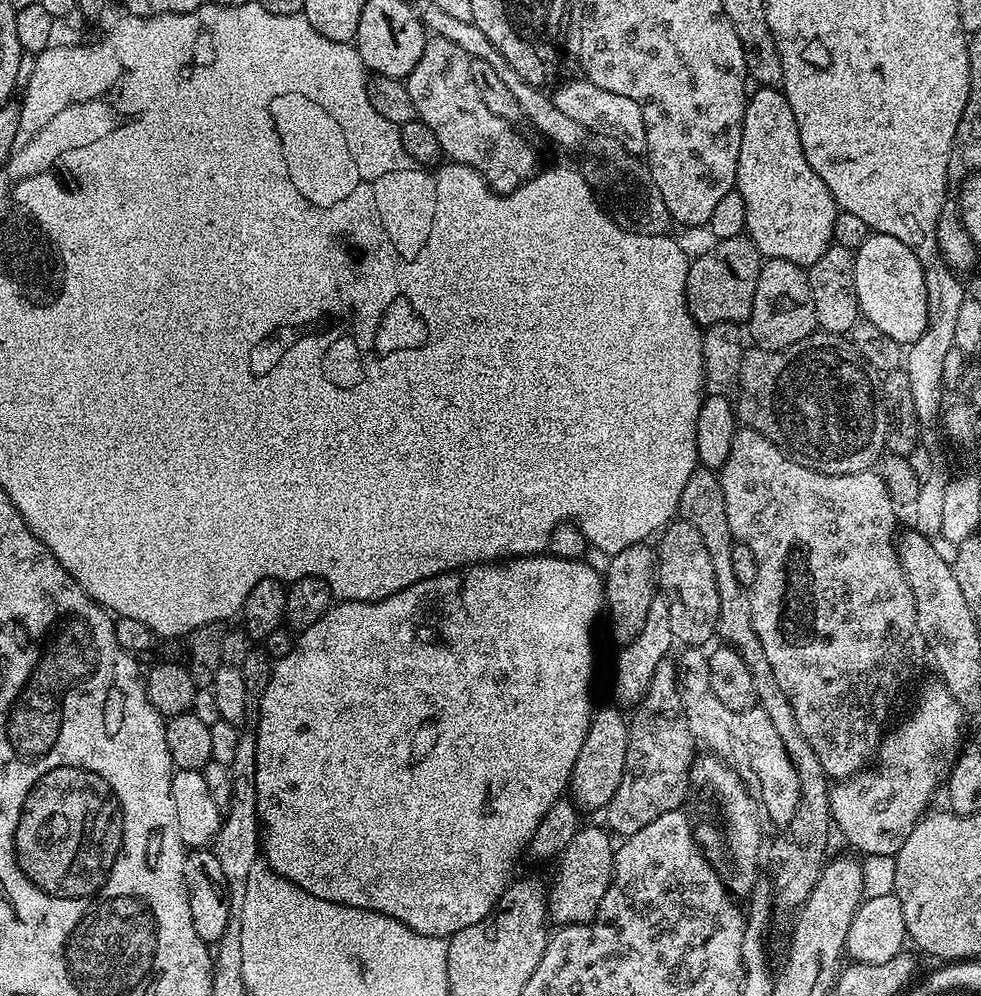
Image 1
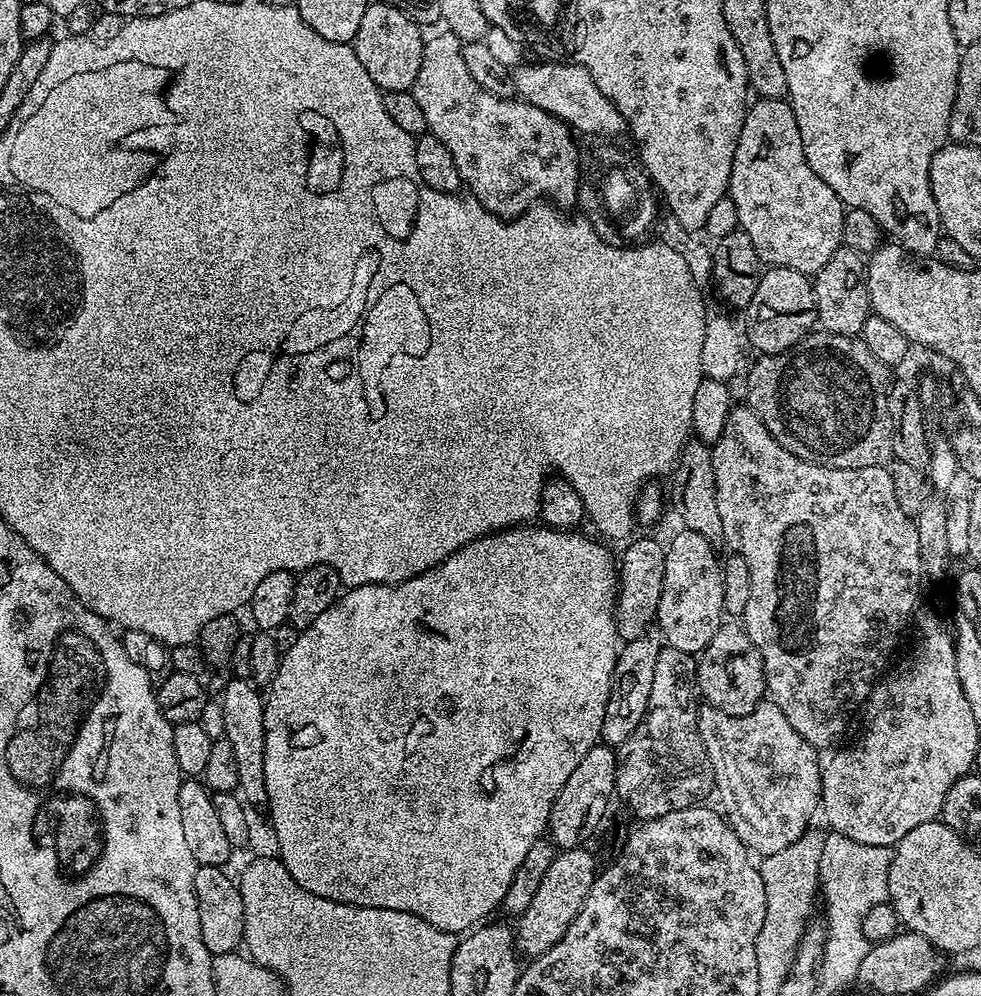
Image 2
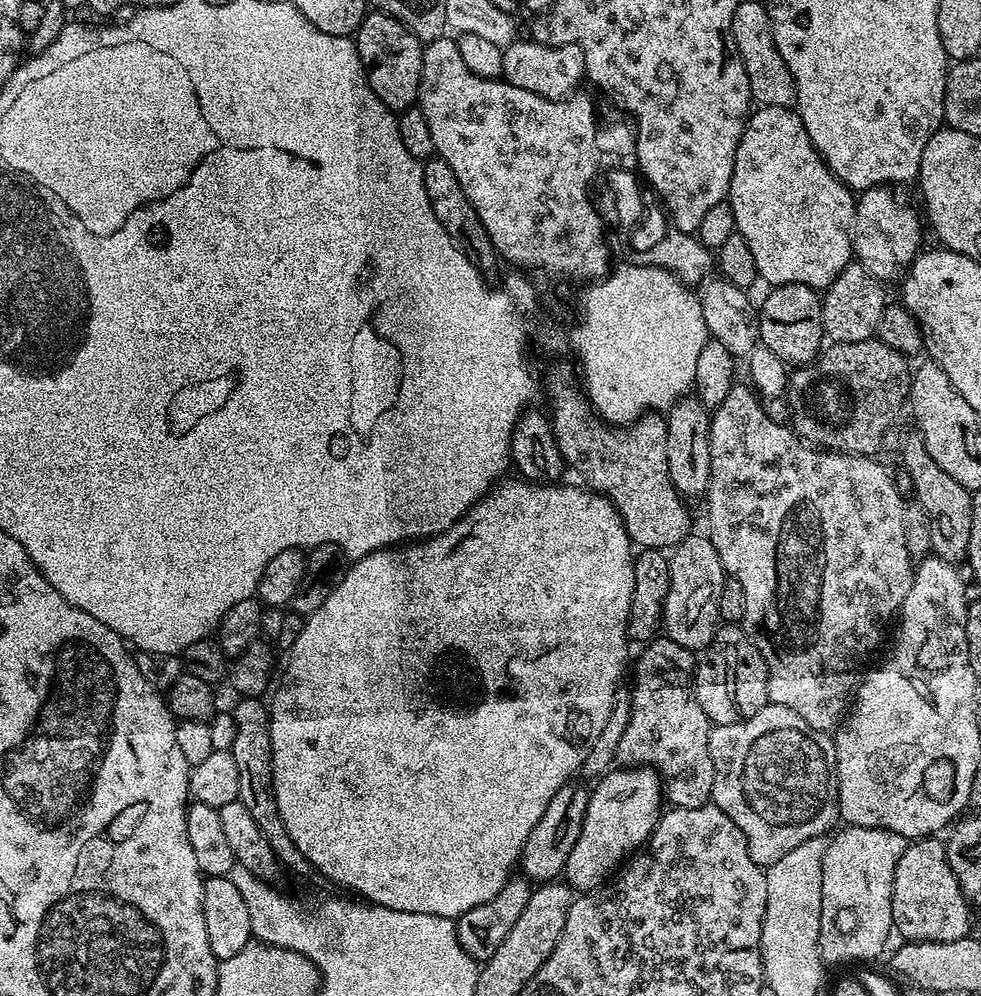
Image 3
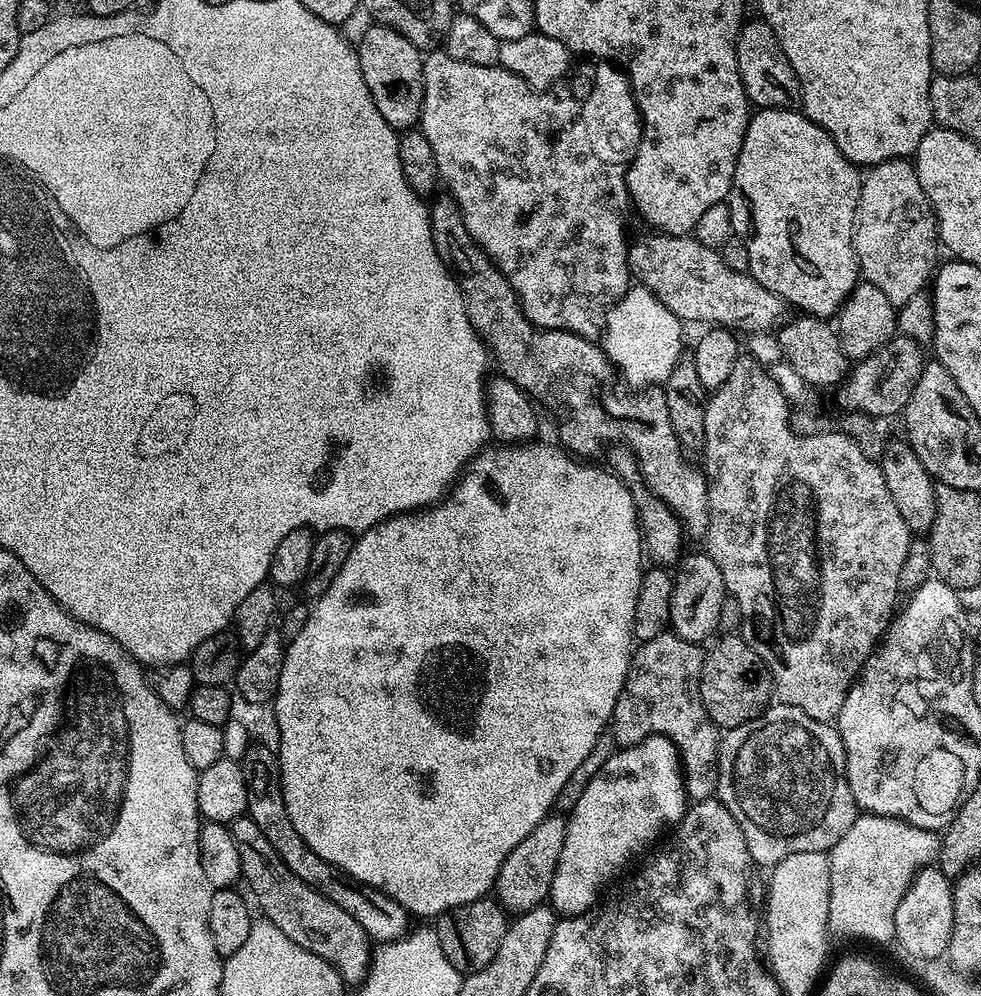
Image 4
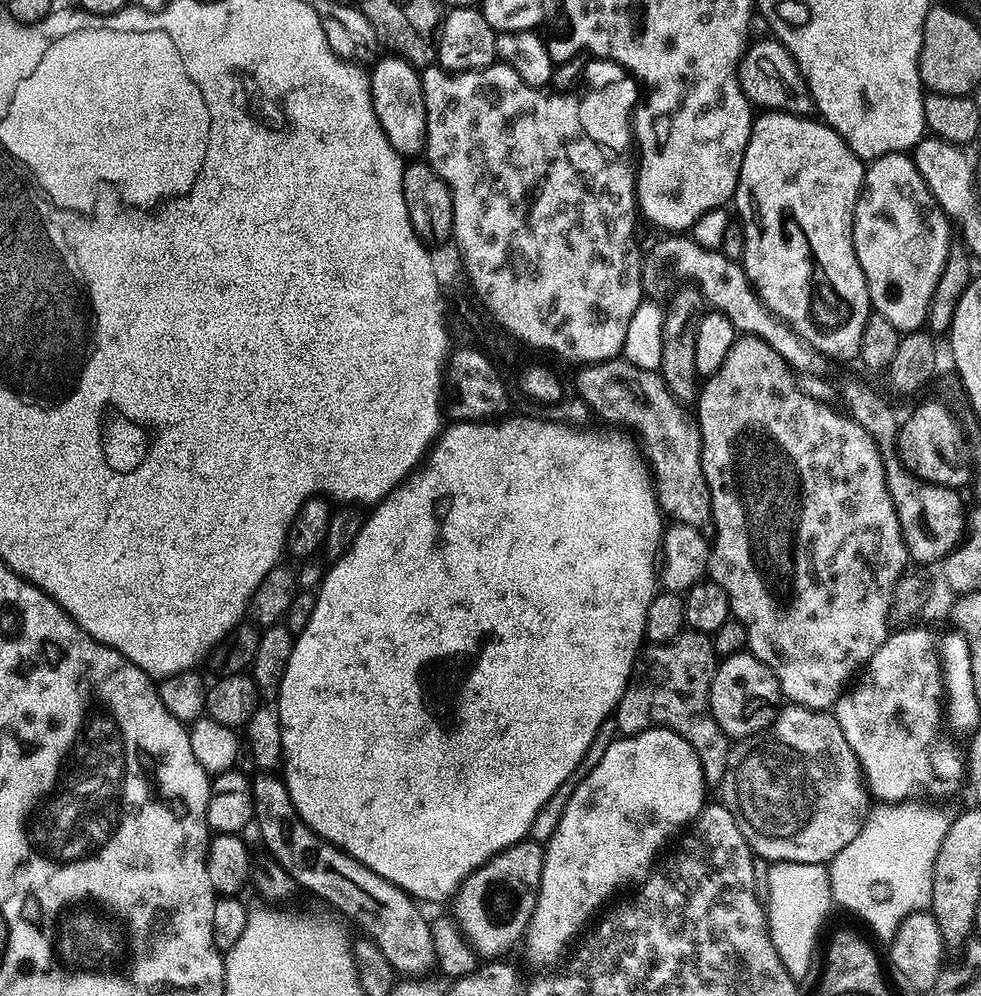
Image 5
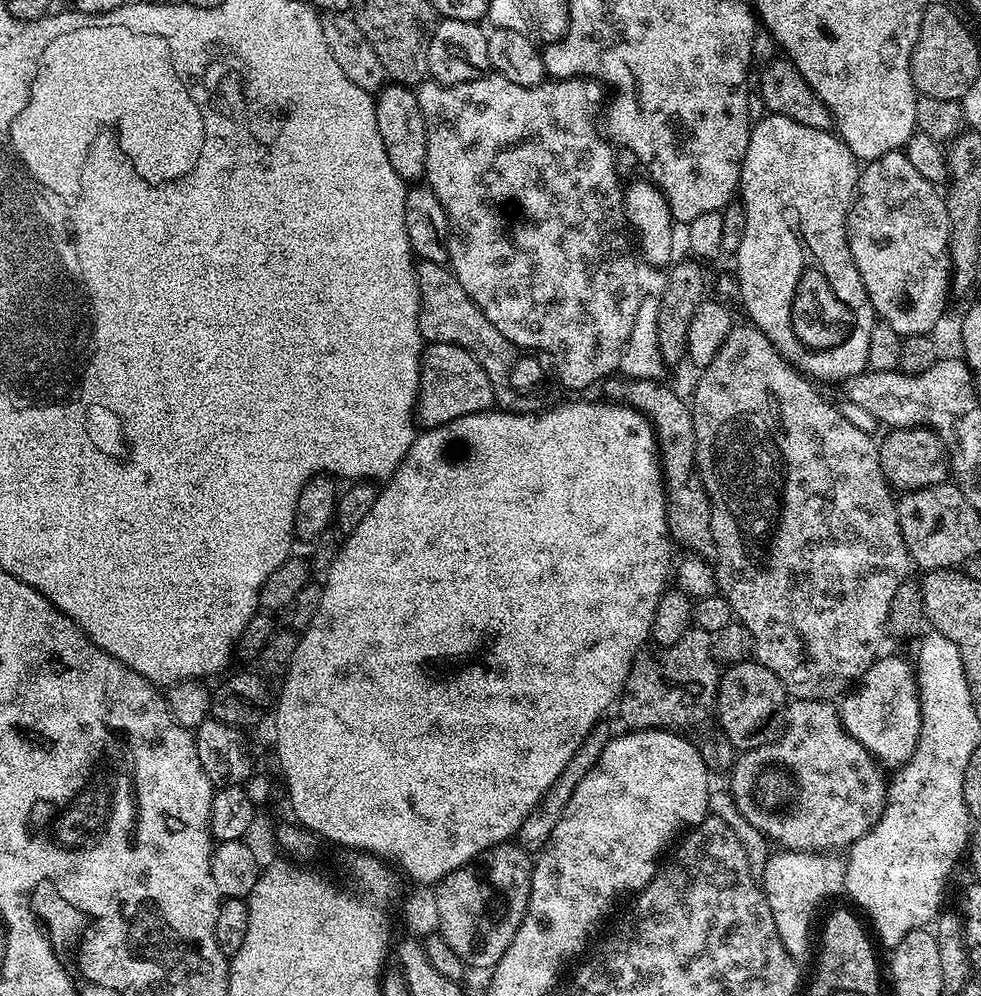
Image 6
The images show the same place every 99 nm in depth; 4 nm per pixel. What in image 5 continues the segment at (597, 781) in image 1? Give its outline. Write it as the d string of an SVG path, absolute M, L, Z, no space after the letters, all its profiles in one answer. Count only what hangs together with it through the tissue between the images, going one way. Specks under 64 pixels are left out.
M531 838L519 840L518 843L502 849L499 854L492 856L478 871L472 872L464 880L460 891L456 893L454 897L454 905L456 904L454 918L481 957L503 957L506 954L504 952L514 947L519 940L521 942L522 937L527 933L540 893L544 850L545 845L539 840Z

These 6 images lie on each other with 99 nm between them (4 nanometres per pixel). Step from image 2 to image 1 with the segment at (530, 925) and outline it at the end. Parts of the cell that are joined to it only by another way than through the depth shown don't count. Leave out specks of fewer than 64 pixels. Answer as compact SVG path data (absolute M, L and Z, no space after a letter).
M581 826L574 834L574 838L570 838L570 842L558 857L558 863L555 865L555 867L557 866L556 877L550 880L548 890L548 919L553 925L589 924L595 918L602 898L606 898L606 890L612 881L614 843L612 844L613 837L603 827L601 828Z

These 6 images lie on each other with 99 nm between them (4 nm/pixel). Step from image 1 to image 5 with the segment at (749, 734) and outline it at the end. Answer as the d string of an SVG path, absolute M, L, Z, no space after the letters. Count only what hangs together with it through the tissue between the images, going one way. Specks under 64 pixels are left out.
M784 706L765 732L743 736L728 749L726 774L718 786L719 799L731 810L742 838L761 861L827 865L862 830L870 811L870 793L860 763L850 750L835 715L828 710Z

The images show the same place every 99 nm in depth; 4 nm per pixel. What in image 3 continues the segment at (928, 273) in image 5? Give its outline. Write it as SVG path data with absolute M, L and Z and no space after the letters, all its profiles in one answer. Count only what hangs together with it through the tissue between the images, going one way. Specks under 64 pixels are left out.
M888 186L868 188L859 193L856 213L852 219L852 251L863 268L870 270L881 282L899 281L921 251L920 220L912 208L907 208Z

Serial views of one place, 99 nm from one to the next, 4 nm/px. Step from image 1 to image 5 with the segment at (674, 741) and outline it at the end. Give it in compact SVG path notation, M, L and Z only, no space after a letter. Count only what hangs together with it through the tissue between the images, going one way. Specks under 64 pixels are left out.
M685 631L668 644L652 644L639 653L632 677L616 704L614 723L617 733L637 736L647 728L668 728L686 738L698 754L705 785L719 786L726 774L730 737L712 717L708 695L718 657L712 641L703 632Z

